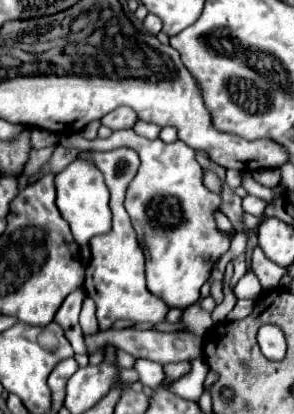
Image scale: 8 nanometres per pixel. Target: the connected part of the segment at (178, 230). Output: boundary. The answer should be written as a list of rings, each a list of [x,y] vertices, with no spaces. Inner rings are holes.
[[[117,130],[105,140],[101,140],[101,138],[85,140],[85,138],[81,138],[80,133],[74,132],[61,135],[59,144],[66,148],[79,148],[79,150],[111,150],[111,148],[127,146],[127,148],[133,148],[139,154],[141,166],[139,166],[139,172],[137,172],[135,180],[127,188],[125,208],[127,208],[127,212],[131,216],[131,222],[133,222],[135,230],[141,232],[139,236],[141,236],[145,252],[149,252],[149,258],[145,262],[147,288],[157,298],[161,298],[169,308],[185,308],[185,306],[197,302],[199,296],[201,296],[199,288],[207,282],[213,264],[229,248],[229,240],[215,226],[213,210],[219,208],[221,200],[219,200],[219,196],[215,192],[211,192],[203,184],[203,168],[195,160],[195,150],[189,148],[187,144],[183,144],[181,140],[173,142],[173,144],[165,144],[159,138],[157,140],[143,138],[143,136],[135,134],[133,130]]]

